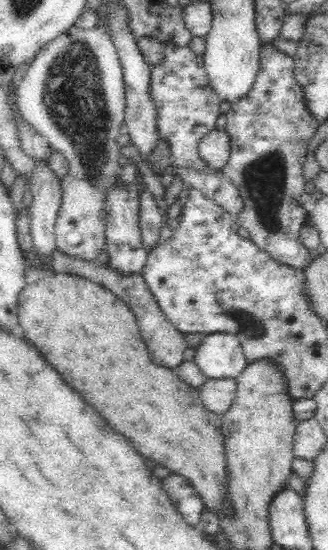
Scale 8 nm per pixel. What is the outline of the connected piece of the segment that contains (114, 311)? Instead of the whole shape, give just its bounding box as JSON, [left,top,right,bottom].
[18,272,232,518]

